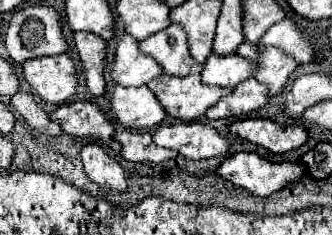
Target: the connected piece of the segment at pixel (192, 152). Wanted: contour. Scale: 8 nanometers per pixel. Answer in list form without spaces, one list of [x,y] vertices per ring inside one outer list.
[[[203,122],[159,126],[153,134],[153,140],[157,146],[173,148],[191,160],[225,156],[231,146],[229,138],[225,138],[219,130]]]

